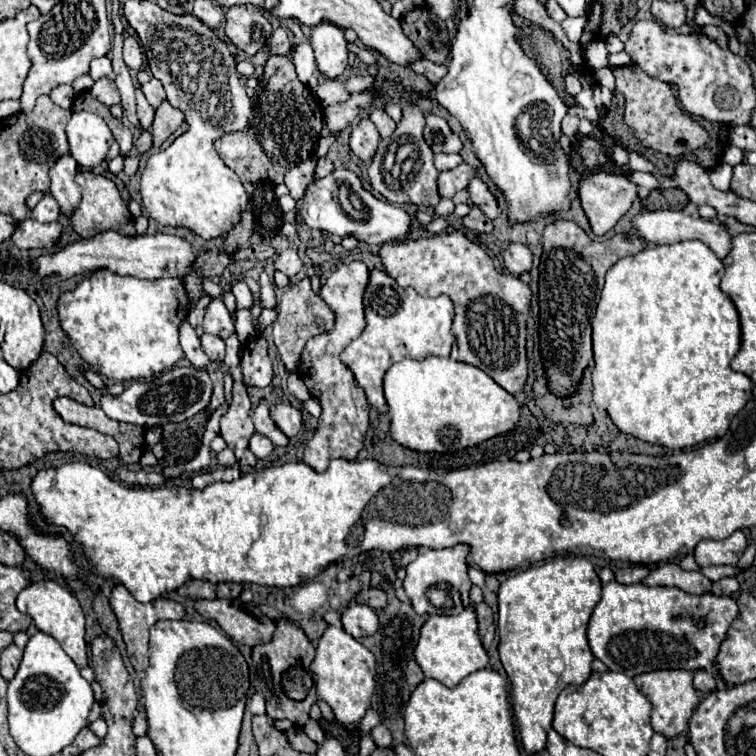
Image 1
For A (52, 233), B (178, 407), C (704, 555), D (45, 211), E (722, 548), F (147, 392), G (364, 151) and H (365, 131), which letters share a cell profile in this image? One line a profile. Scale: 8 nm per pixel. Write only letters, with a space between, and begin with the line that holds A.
A
B F
C E
D
G H

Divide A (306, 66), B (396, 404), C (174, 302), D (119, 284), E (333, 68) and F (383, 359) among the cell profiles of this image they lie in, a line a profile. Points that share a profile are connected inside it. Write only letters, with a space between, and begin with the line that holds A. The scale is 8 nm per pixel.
A
B
C D
E
F

